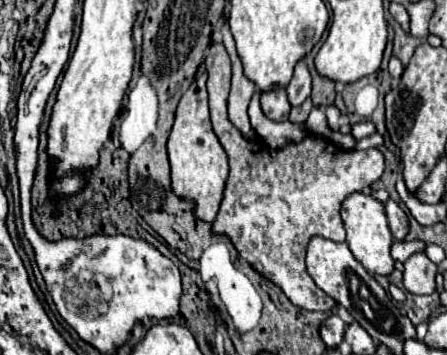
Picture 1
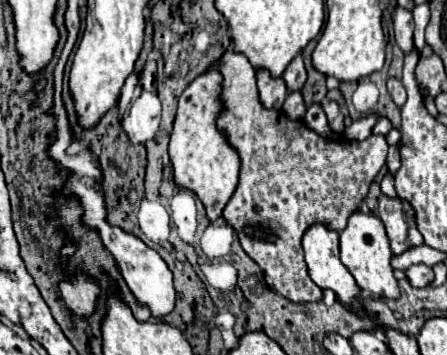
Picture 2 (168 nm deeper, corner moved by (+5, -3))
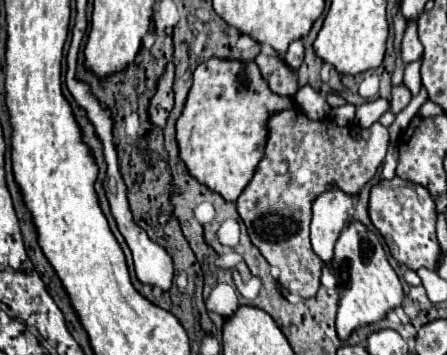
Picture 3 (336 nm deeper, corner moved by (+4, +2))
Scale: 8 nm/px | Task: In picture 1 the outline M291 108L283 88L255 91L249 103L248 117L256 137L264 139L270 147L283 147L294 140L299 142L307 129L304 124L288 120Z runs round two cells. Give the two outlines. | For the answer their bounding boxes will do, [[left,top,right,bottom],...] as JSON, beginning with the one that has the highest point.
[[260,87,292,123],[248,91,307,147]]

